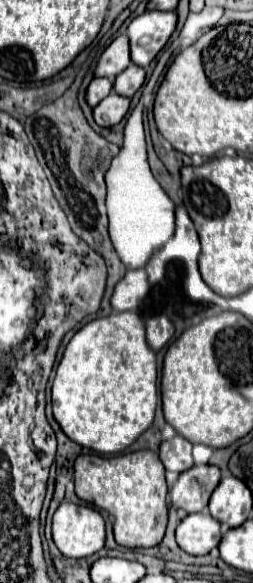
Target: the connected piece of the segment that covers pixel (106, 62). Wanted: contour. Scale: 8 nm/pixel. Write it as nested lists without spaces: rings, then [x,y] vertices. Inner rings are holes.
[[[125,34],[117,36],[109,48],[101,54],[99,64],[95,68],[95,76],[105,76],[105,78],[115,78],[121,74],[127,66],[131,64],[129,58],[129,38]]]

